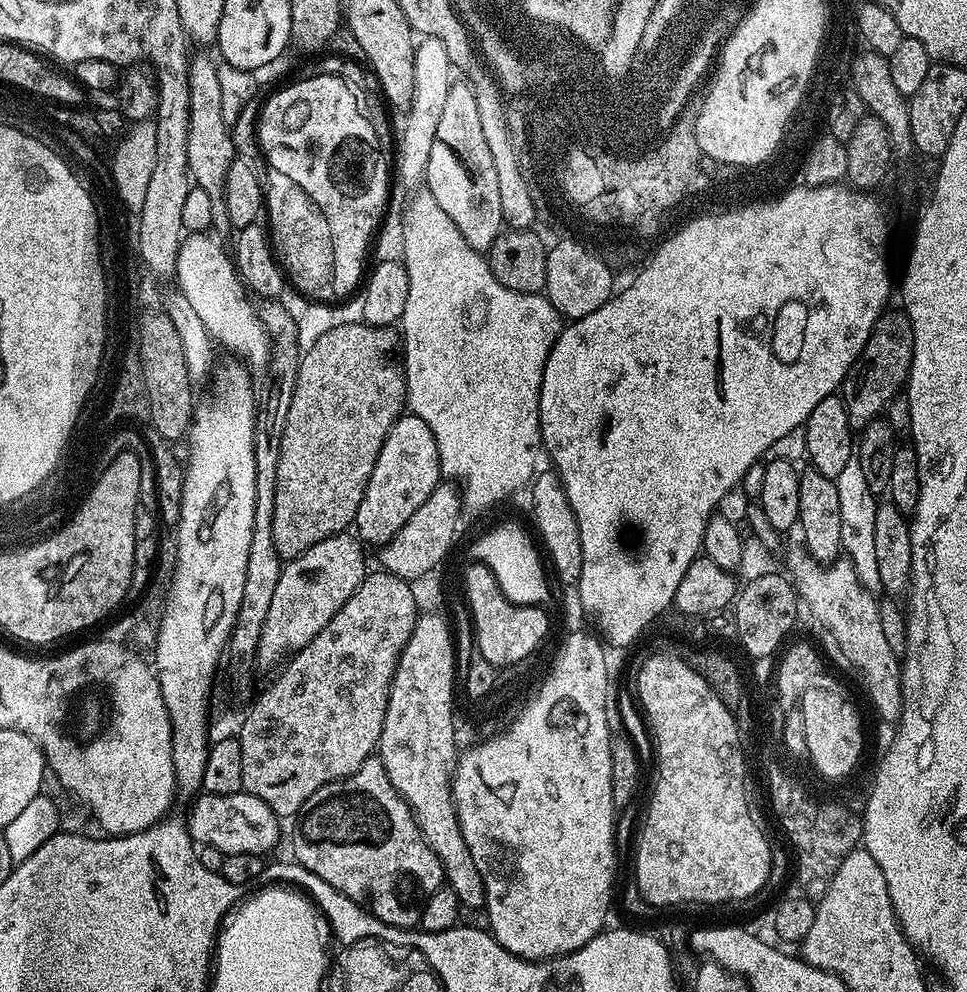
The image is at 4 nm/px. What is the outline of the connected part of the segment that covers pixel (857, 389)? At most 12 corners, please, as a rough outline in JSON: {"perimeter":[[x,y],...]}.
{"perimeter":[[903,309],[876,320],[840,388],[852,422],[866,422],[913,360]]}

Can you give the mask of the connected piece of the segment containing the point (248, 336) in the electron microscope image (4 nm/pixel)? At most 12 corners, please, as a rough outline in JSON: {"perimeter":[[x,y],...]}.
{"perimeter":[[180,242],[175,287],[220,348],[267,369],[272,340],[227,252]]}

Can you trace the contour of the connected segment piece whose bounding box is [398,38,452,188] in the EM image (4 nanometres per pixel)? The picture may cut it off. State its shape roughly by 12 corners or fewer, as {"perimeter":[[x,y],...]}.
{"perimeter":[[445,41],[416,44],[414,94],[402,132],[398,172],[424,181],[430,147],[449,96]]}

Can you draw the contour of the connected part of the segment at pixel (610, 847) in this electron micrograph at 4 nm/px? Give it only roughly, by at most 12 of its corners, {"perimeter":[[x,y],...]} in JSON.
{"perimeter":[[565,635],[456,797],[492,937],[586,946],[616,880],[604,658]]}

